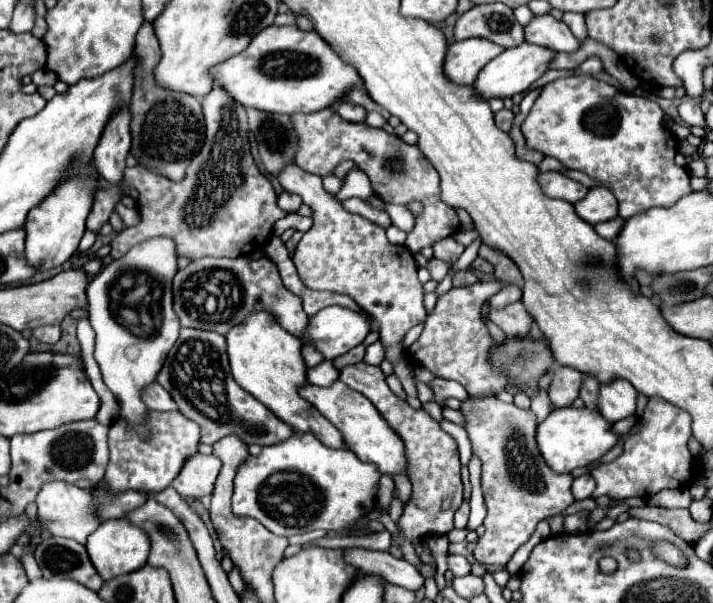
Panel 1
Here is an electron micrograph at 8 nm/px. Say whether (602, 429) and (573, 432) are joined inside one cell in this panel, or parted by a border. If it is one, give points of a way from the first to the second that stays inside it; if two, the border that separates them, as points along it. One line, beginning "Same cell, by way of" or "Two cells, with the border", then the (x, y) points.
Same cell, by way of (574, 435)

